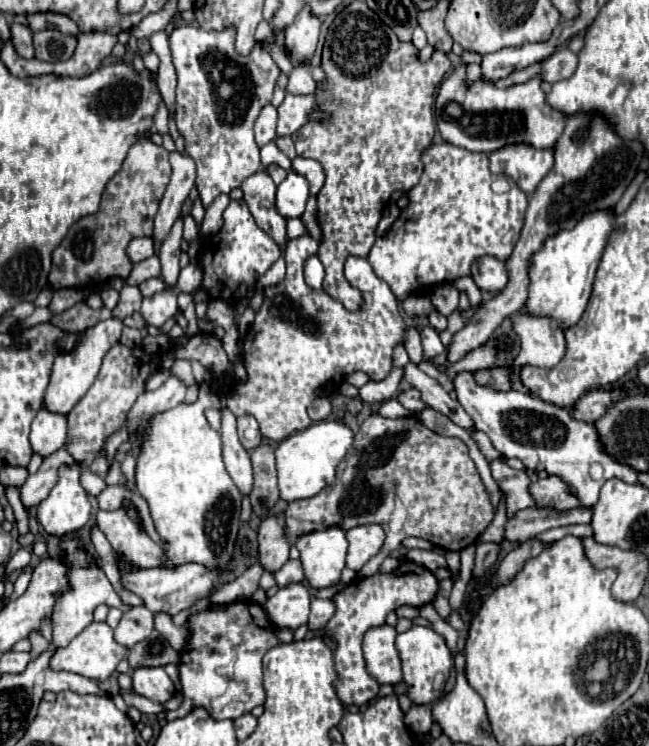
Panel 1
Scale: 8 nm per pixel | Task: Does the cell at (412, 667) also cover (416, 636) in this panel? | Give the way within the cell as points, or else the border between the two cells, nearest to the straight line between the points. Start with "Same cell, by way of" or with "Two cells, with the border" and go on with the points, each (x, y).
Same cell, by way of (423, 650)

